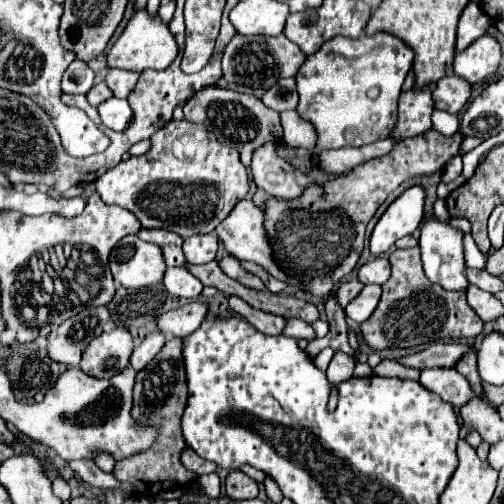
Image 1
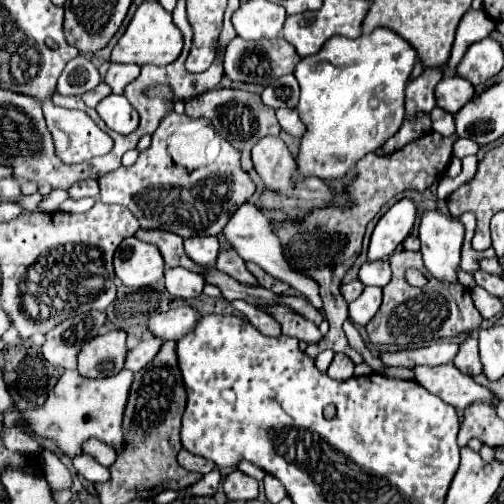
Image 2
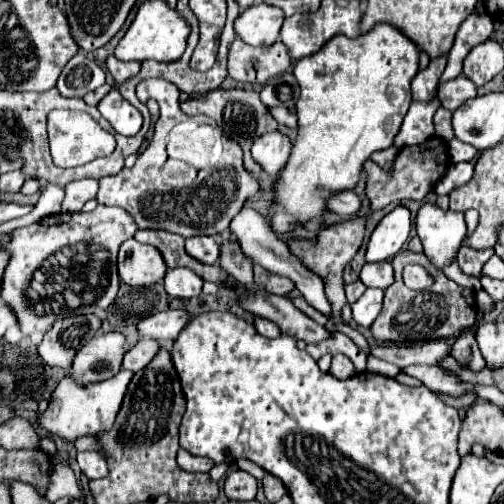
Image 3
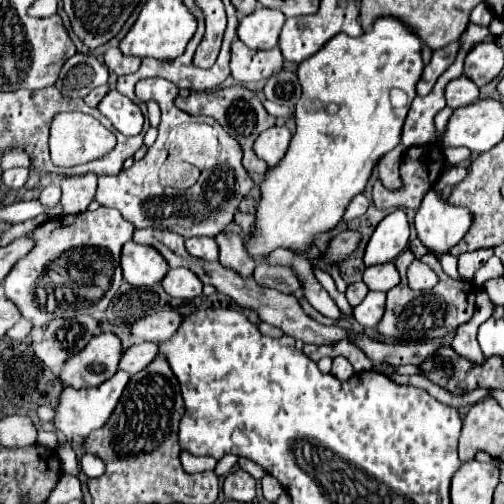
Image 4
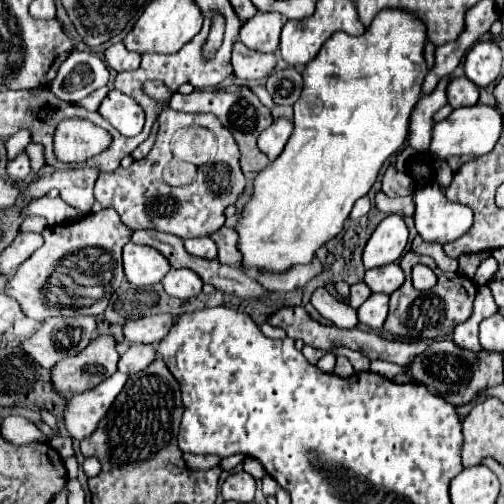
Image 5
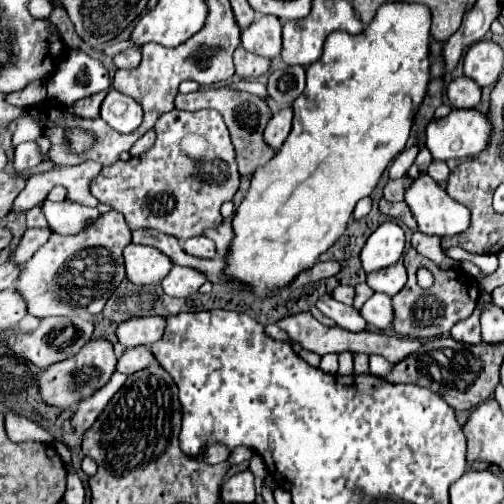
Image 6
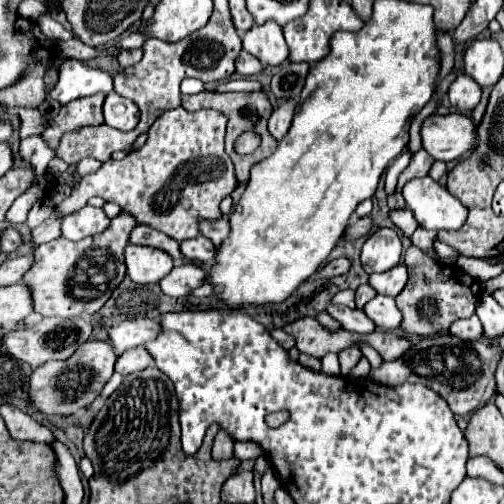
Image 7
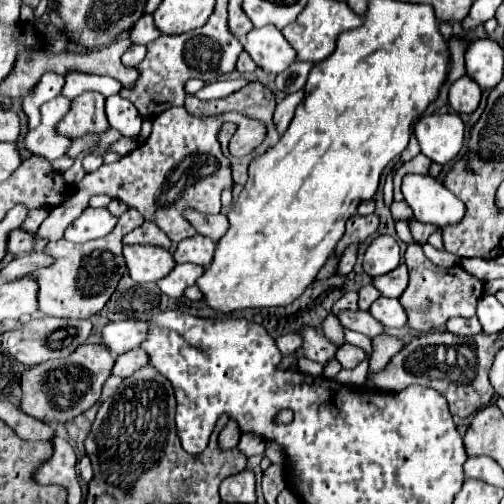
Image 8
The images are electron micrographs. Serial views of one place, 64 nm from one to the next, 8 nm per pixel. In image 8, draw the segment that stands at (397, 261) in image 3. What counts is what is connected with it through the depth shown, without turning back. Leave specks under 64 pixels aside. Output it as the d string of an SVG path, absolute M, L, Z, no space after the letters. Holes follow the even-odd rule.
M412 244L406 250L406 266L410 270L410 284L400 296L400 302L408 314L408 326L418 332L428 332L446 324L452 316L472 318L476 314L476 302L484 294L484 282L468 274L460 264L452 268L434 266L422 252L422 246Z

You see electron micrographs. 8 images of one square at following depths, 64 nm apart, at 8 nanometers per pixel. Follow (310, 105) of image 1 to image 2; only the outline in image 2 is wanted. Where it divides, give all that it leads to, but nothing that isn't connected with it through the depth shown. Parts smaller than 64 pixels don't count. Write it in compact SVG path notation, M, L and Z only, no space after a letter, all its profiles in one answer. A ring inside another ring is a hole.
M376 28L372 34L362 34L360 38L356 40L350 40L346 36L332 36L318 54L312 54L312 56L306 56L298 62L296 70L294 70L294 76L300 84L300 102L298 102L298 114L300 114L300 120L304 122L306 126L306 132L304 136L300 138L300 154L296 156L296 168L298 168L298 176L292 178L292 182L296 184L298 180L306 180L306 178L320 178L320 180L342 180L348 176L348 172L356 166L356 162L366 156L368 152L374 152L378 148L382 148L386 144L388 138L392 138L398 128L402 126L404 122L404 90L406 90L406 84L408 84L408 78L412 74L412 68L416 64L416 50L402 38L398 36L396 32L392 32L390 28Z

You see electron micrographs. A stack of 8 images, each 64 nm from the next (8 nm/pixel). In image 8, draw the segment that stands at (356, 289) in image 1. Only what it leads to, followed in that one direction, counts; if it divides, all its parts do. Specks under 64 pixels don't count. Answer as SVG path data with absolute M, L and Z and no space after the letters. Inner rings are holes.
M372 284L364 286L364 288L360 290L360 300L358 300L360 310L370 310L372 302L376 302L380 296L382 296L382 294L380 294L380 292L378 292L378 290L376 290Z

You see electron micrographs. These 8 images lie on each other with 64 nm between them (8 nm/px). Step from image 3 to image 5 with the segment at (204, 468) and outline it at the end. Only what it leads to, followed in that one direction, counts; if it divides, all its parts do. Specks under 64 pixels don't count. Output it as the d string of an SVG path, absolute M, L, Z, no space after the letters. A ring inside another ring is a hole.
M184 454L184 460L186 460L188 468L192 468L192 470L208 470L208 468L218 466L222 458L220 458L220 456L208 456L208 454L204 454L204 456Z

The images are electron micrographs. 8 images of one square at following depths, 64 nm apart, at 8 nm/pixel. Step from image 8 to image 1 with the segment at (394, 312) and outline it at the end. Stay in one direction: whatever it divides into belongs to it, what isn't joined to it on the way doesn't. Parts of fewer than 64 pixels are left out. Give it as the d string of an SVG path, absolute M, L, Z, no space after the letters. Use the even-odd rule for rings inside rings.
M364 286L362 292L346 306L346 316L352 318L354 322L362 324L364 320L368 320L372 316L372 312L376 310L380 302L380 286Z

